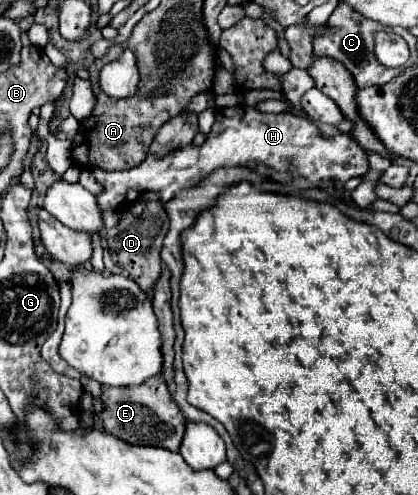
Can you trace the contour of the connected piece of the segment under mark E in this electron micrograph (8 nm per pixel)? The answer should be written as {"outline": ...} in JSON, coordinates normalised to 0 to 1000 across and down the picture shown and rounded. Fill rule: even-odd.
{"outline":[[[385,758],[366,762],[361,770],[347,770],[342,778],[318,782],[242,782],[242,806],[246,806],[246,867],[261,879],[285,883],[299,895],[313,899],[347,899],[347,903],[390,903],[404,911],[428,911],[428,899],[438,891],[438,867],[443,867],[443,842],[428,826],[428,818],[414,810],[400,774]]]}

